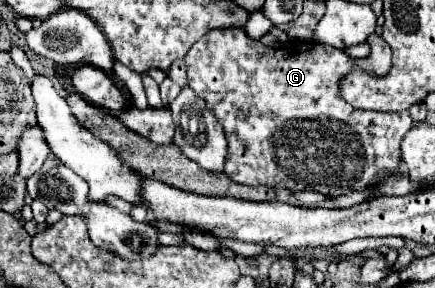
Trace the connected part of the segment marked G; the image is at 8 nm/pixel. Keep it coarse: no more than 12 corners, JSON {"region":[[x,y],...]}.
{"region":[[212,29],[184,61],[240,185],[362,191],[398,171],[408,111],[338,81],[390,63]]}

